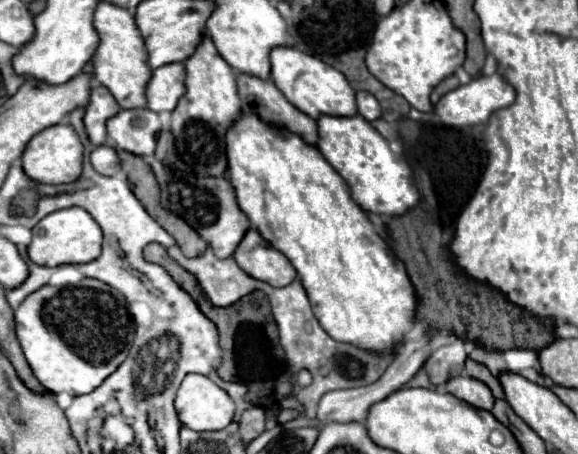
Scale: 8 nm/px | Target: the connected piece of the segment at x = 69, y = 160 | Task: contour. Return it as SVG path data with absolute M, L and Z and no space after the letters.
M58 123L40 131L36 137L30 139L22 155L22 167L26 175L38 183L50 183L50 185L72 183L82 173L82 153L84 153L84 145L76 135L74 127L68 123Z

